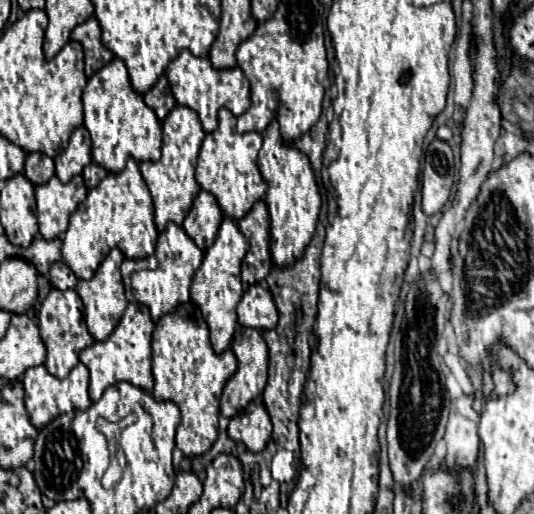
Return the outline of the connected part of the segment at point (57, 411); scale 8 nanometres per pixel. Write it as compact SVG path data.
M83 363L75 365L73 371L65 377L65 379L57 379L51 373L47 373L47 369L43 365L39 367L31 367L25 371L25 375L21 377L23 389L25 389L25 407L27 413L31 417L31 423L41 429L45 425L49 425L55 417L59 417L61 413L69 413L73 409L89 409L91 407L91 399L89 399L89 371Z

